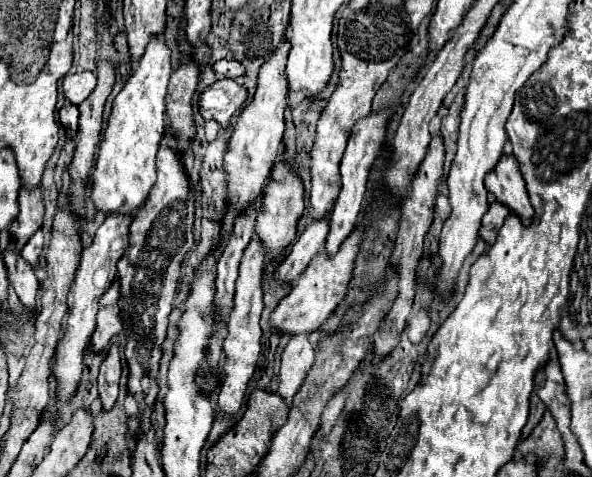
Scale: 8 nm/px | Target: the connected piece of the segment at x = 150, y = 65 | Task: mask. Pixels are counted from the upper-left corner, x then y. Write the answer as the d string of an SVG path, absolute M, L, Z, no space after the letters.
M158 35L146 47L146 53L138 61L136 73L132 77L128 77L126 85L116 95L114 107L112 107L112 113L108 117L108 125L106 125L106 131L104 131L104 139L100 141L100 147L98 147L98 159L96 159L94 173L92 173L92 195L90 195L90 199L92 199L96 211L102 217L108 217L108 215L130 215L132 211L140 209L140 205L148 197L150 187L154 185L156 153L158 153L160 141L162 141L164 131L166 131L164 95L166 95L170 73L172 73L170 49L164 43L164 35Z

